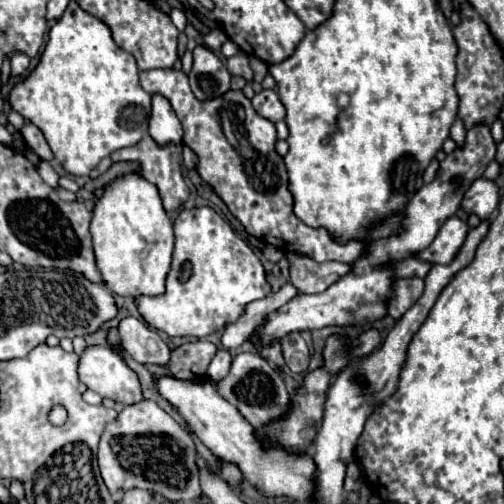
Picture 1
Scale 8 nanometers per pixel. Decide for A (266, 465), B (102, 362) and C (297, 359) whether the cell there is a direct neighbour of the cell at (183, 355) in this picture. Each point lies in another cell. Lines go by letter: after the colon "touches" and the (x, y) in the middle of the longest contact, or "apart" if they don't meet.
A: touches (185, 378)
B: apart
C: apart

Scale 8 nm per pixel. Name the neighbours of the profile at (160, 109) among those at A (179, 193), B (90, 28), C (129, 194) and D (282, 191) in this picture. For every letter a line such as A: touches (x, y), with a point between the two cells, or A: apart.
A: touches (162, 144)
B: touches (150, 114)
C: apart
D: touches (173, 112)

